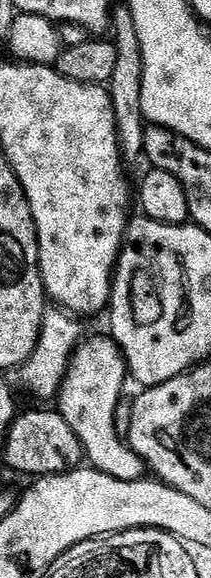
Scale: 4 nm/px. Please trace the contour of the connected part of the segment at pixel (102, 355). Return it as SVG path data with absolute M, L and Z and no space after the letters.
M112 336L88 337L73 351L61 392L55 398L56 412L68 423L71 431L79 435L79 443L85 448L88 464L92 468L120 481L140 481L147 473L145 460L129 448L122 434L121 437L117 434L117 417L113 414L113 409L121 405L121 392L127 382L125 354Z

